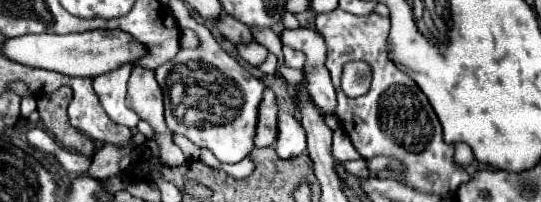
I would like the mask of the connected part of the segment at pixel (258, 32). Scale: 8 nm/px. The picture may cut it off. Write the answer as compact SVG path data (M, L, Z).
M249 27L249 31L253 33L253 41L257 41L257 43L261 43L261 45L265 45L271 53L275 53L278 57L277 62L277 72L279 67L283 64L283 53L281 53L281 49L283 49L283 43L281 43L281 39L279 39L279 35L273 31L273 29L251 29Z

